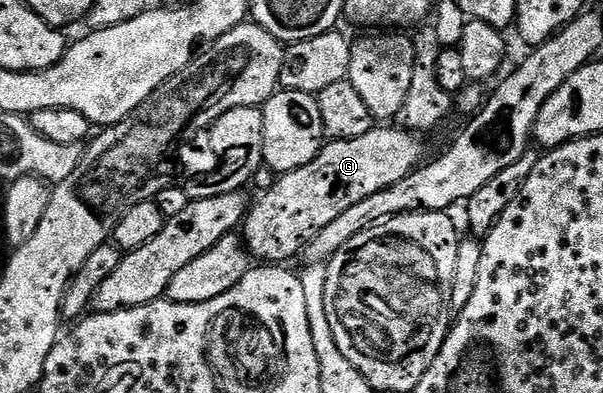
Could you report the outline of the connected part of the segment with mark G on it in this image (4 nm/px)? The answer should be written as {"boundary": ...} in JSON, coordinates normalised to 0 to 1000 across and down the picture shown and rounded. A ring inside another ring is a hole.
{"boundary":[[[622,323],[597,354],[547,359],[504,425],[463,448],[461,461],[433,494],[428,514],[413,524],[398,593],[416,651],[434,669],[474,669],[479,654],[502,641],[504,626],[519,608],[551,557],[570,547],[577,527],[590,527],[597,506],[663,466],[675,445],[701,417],[698,346],[672,326]]]}

